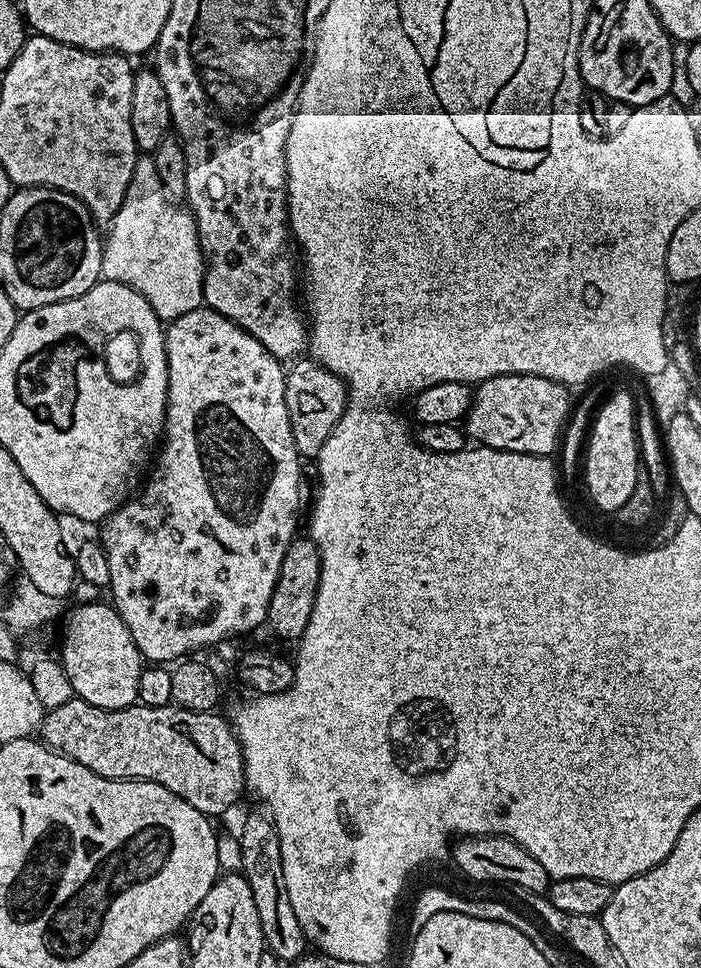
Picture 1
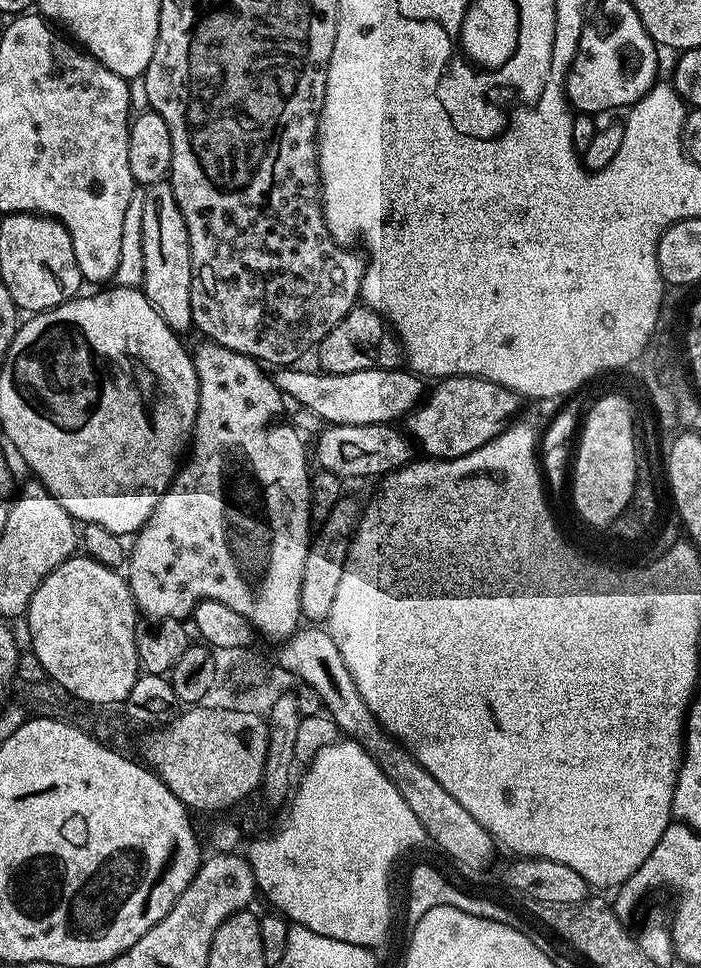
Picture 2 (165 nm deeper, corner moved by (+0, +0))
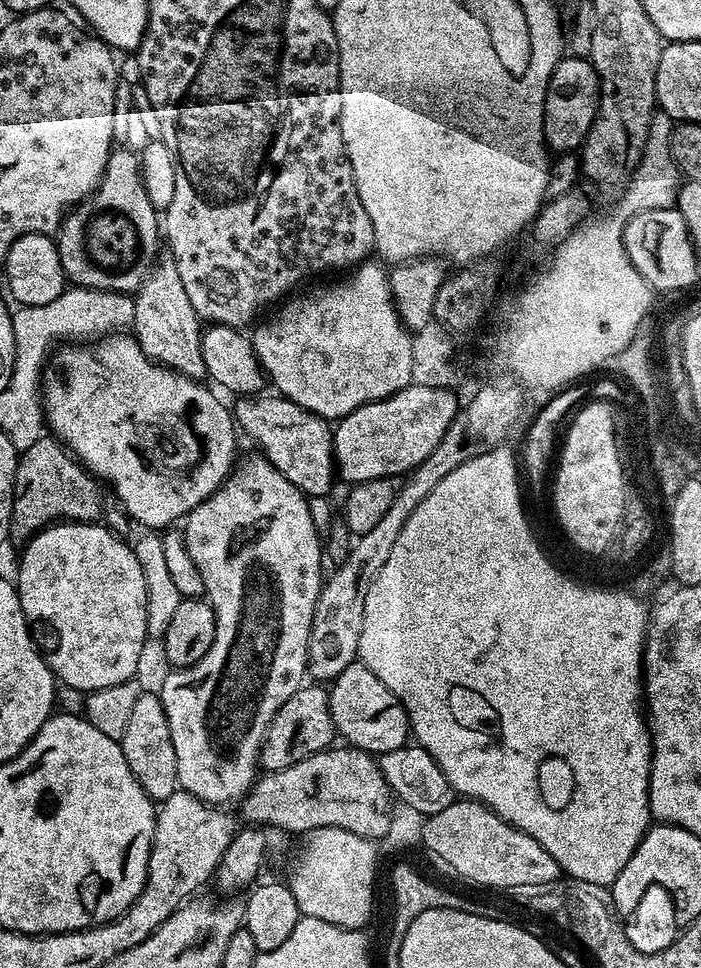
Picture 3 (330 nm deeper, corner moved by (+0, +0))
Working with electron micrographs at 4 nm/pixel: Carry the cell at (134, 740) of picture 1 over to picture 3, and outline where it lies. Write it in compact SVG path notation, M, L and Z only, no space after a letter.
M316 682L309 683L300 687L281 706L278 714L274 714L264 735L264 747L260 749L260 764L265 773L286 770L286 766L294 766L294 762L302 762L302 758L310 758L333 747L332 736L337 735L337 730L330 714L328 693L327 687Z

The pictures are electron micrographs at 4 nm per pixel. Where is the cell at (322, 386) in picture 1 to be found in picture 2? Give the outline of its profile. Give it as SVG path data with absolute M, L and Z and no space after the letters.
M357 306L352 309L330 334L318 346L320 352L319 367L333 374L350 374L354 370L370 370L371 368L398 368L404 360L404 349L400 347L400 339L384 317L373 308Z

